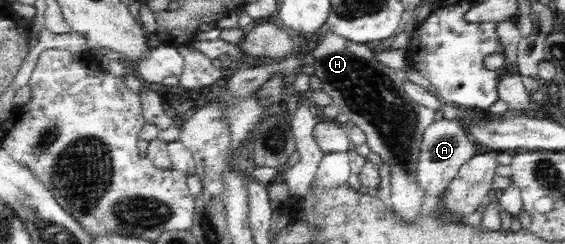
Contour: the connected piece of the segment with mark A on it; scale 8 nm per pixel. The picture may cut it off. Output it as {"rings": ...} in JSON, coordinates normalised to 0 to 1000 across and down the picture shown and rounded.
{"rings":[[[781,475],[749,541],[740,656],[733,693],[735,750],[750,811],[781,803],[793,750],[807,721],[818,672],[851,615],[828,566],[818,504]]]}

